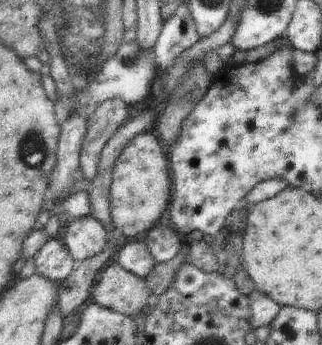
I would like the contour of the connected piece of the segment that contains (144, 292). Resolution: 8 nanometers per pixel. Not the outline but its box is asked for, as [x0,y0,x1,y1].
[91,262,151,318]

